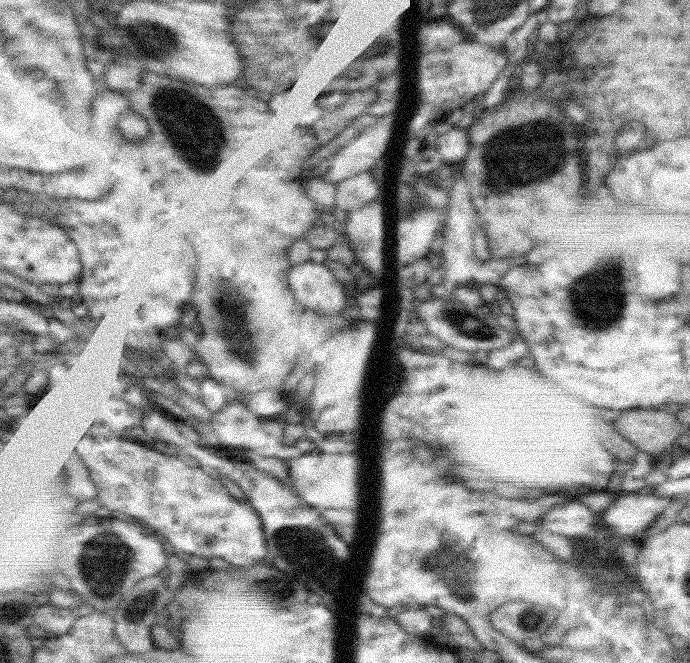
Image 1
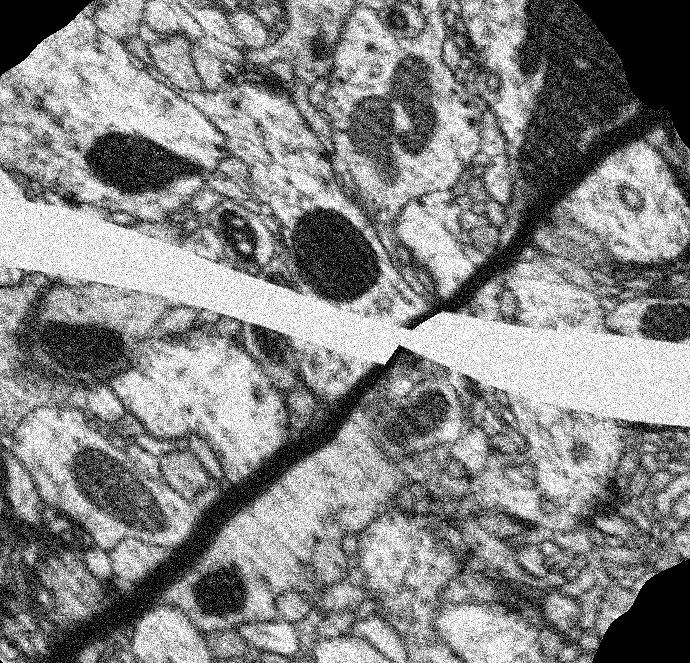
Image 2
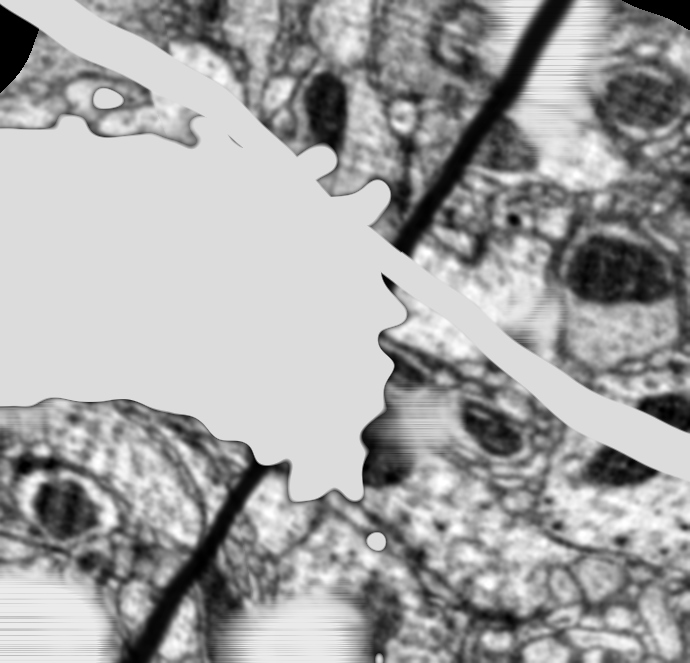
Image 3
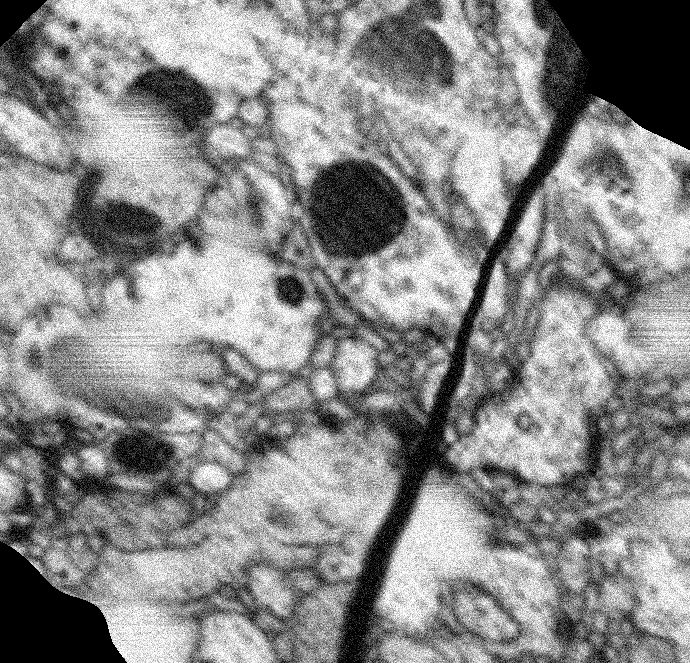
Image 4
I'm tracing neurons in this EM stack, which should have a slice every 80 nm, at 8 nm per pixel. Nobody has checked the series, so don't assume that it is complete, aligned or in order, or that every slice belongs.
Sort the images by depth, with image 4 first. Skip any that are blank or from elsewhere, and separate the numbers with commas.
4, 2, 3, 1

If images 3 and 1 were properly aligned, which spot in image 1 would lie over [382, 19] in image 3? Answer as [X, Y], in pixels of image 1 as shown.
[241, 31]

